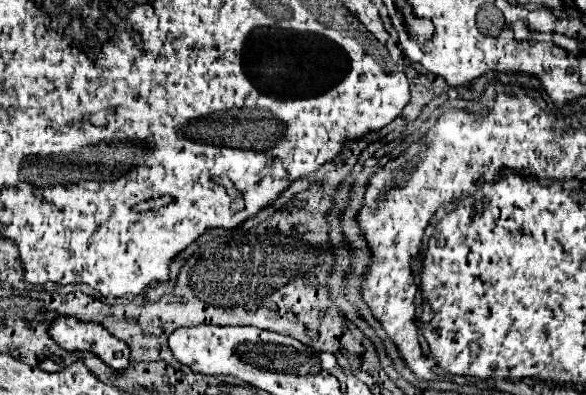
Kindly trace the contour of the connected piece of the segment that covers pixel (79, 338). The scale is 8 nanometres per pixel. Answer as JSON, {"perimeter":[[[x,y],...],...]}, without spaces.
{"perimeter":[[[60,316],[50,330],[56,344],[64,350],[86,350],[96,354],[106,366],[122,372],[130,366],[130,348],[114,338],[106,328],[94,322],[80,322],[70,316]]]}

